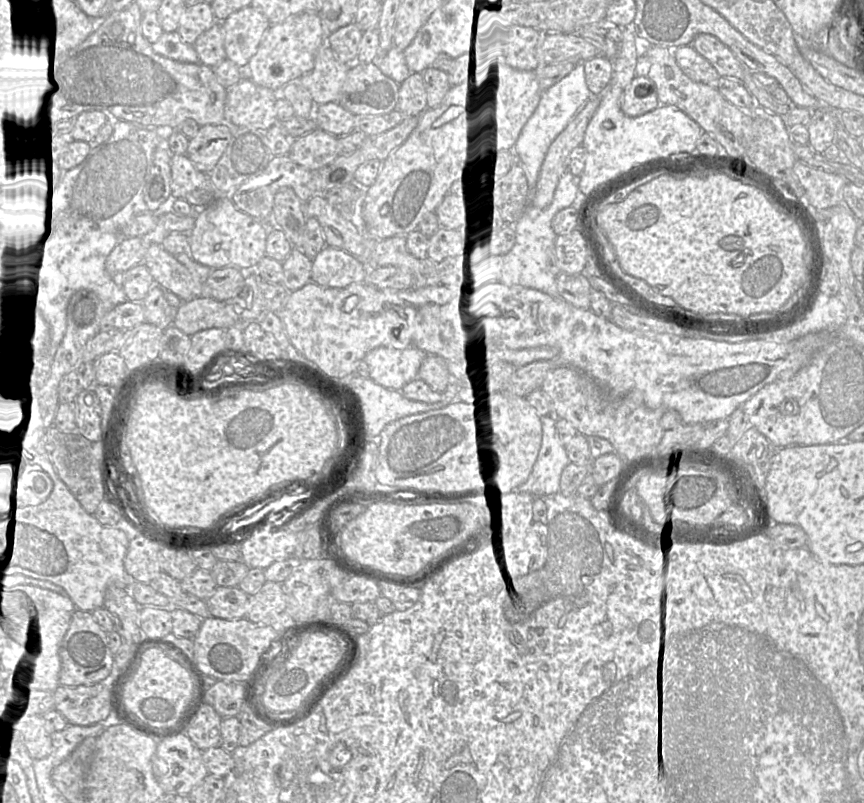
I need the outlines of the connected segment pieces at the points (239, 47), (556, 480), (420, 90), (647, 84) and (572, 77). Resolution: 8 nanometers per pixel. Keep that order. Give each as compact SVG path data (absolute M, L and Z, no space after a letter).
M247 6L235 11L220 24L224 31L226 59L243 70L256 53L271 22L262 12Z
M547 415L542 420L542 444L537 460L522 491L535 495L553 495L559 492L560 478L570 463L557 433L557 417Z
M410 73L399 84L398 103L396 108L404 116L421 116L428 109L425 82L422 73Z
M636 76L621 99L621 110L629 117L639 117L660 106L656 86L647 76Z
M583 63L578 64L566 77L542 92L535 112L524 125L513 148L523 163L523 169L532 190L537 183L549 147L591 95L586 83Z

